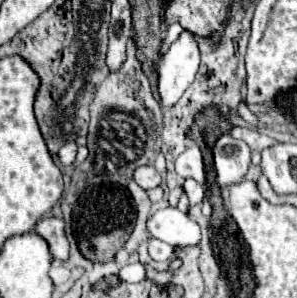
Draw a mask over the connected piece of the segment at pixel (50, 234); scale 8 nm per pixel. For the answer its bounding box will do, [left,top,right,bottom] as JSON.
[35,217,69,259]

